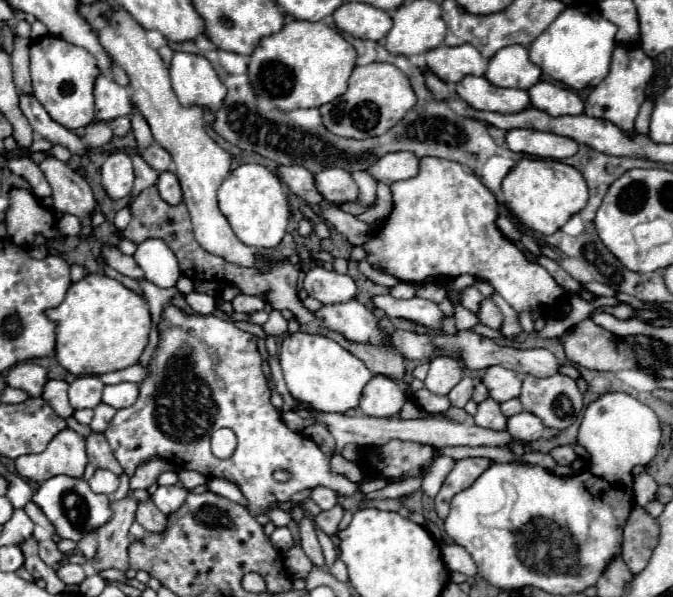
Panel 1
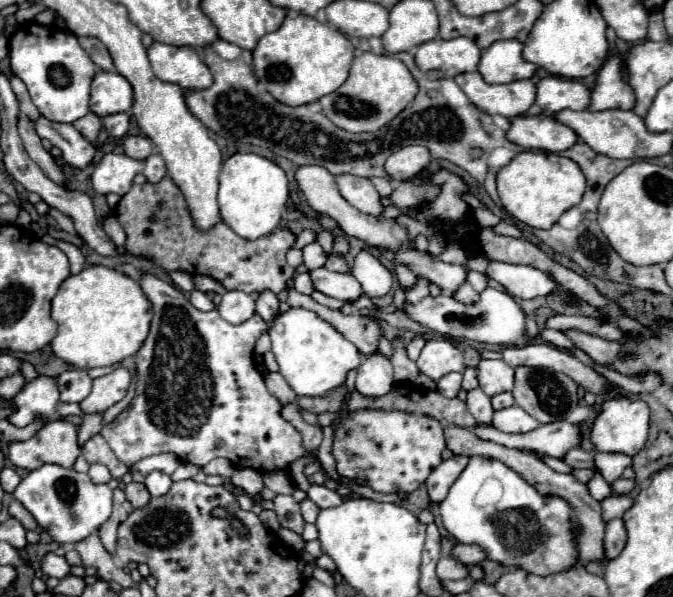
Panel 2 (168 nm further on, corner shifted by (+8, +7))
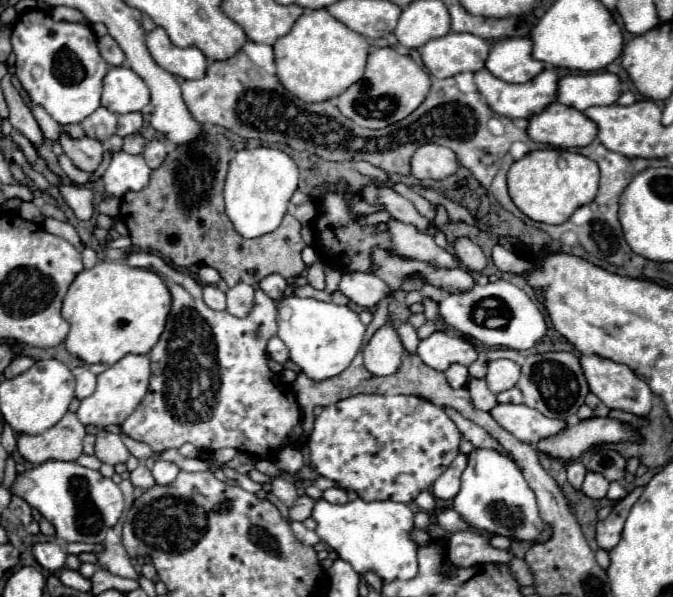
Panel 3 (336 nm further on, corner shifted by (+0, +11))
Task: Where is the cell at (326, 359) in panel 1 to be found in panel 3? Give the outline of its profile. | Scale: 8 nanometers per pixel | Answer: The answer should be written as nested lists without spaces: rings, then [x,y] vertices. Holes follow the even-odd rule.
[[[297,296],[283,298],[281,304],[289,308],[278,310],[277,336],[289,348],[289,360],[293,360],[301,368],[301,372],[311,380],[321,382],[341,374],[361,350],[365,326],[361,324],[359,314],[349,306],[337,306],[333,302],[319,302],[313,298],[297,298]]]

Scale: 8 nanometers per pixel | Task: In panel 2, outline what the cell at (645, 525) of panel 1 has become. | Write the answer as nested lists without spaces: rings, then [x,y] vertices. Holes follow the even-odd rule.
[[[615,518],[605,524],[605,538],[603,538],[603,548],[605,548],[605,558],[617,558],[621,554],[621,548],[625,546],[625,526],[623,520]]]

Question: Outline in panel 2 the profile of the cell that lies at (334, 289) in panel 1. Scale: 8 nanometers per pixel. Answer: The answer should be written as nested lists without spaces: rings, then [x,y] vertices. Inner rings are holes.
[[[319,268],[311,272],[311,280],[315,284],[315,290],[333,296],[341,302],[353,304],[363,294],[361,284],[351,274],[339,274],[339,272],[329,272],[325,268]]]

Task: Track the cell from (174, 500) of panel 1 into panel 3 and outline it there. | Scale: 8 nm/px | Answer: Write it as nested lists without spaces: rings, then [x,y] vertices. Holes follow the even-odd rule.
[[[157,460],[155,466],[153,466],[153,478],[157,484],[165,486],[165,484],[171,484],[179,474],[179,468],[173,464],[173,462],[163,462],[163,460]]]

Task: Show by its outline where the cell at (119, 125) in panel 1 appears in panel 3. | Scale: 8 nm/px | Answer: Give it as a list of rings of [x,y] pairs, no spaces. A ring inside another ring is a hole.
[[[129,112],[129,114],[121,114],[117,116],[117,134],[119,136],[129,136],[129,134],[137,134],[139,128],[143,124],[141,112]]]

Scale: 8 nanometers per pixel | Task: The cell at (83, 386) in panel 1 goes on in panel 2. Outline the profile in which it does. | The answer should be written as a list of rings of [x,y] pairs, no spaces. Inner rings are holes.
[[[67,370],[59,378],[61,388],[61,402],[81,402],[91,392],[91,378],[87,370]]]

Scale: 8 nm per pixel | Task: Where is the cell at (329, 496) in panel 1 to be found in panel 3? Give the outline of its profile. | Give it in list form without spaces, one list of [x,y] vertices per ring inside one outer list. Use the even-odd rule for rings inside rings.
[[[329,488],[323,492],[323,500],[331,504],[345,504],[347,502],[347,492],[343,488]]]

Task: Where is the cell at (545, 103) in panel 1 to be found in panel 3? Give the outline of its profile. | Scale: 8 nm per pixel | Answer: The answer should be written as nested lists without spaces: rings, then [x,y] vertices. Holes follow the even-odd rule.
[[[567,74],[557,84],[557,102],[575,110],[613,104],[621,94],[621,84],[615,74]]]

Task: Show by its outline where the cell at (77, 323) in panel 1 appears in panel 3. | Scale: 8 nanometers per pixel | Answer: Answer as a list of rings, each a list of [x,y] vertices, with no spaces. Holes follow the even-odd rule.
[[[101,260],[93,268],[83,270],[69,286],[67,296],[63,298],[63,318],[69,322],[71,330],[65,338],[67,352],[81,358],[85,364],[115,364],[127,354],[147,354],[159,340],[165,320],[171,308],[171,296],[163,280],[149,270],[131,268],[123,262]]]

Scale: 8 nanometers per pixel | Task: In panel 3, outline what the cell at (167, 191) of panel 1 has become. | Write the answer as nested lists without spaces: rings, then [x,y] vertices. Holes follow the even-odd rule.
[[[159,140],[147,142],[145,152],[143,152],[143,158],[147,160],[149,168],[153,168],[153,170],[155,170],[155,168],[159,168],[159,166],[163,164],[165,156],[167,156],[167,148],[165,148],[165,144],[163,144],[163,142],[159,142]]]

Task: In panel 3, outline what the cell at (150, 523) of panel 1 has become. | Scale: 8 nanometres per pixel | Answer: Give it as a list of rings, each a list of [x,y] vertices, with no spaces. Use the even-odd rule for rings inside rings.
[[[139,462],[139,466],[131,472],[131,484],[133,486],[137,486],[137,488],[141,488],[141,490],[149,490],[151,486],[155,486],[155,480],[153,480],[153,476],[151,476],[151,470],[149,468],[145,468],[145,464],[143,462]]]

